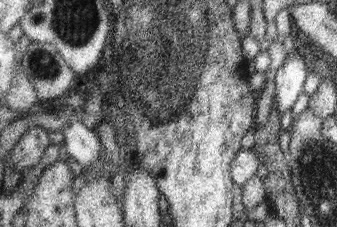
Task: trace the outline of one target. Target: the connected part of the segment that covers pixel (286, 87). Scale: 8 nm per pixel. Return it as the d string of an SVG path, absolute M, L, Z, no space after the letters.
M301 51L288 54L274 76L274 100L282 113L287 112L295 106L299 94L305 90L305 80L309 76L309 66Z

